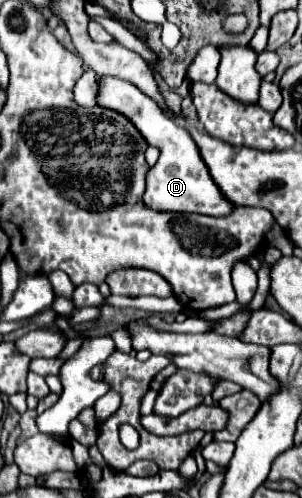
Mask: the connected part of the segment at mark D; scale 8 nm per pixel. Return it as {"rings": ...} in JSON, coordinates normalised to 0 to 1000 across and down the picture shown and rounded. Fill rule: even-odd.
{"rings":[[[344,155],[331,159],[325,179],[325,211],[397,223],[404,231],[424,231],[450,255],[464,255],[464,267],[477,279],[490,279],[497,291],[517,291],[530,299],[523,327],[490,347],[490,376],[477,388],[477,408],[517,424],[609,424],[609,428],[669,428],[669,432],[709,432],[709,436],[748,436],[762,432],[781,412],[755,404],[722,371],[709,367],[656,291],[623,271],[623,263],[589,251],[576,239],[563,239],[490,191],[477,191],[450,171],[404,163],[391,155]]]}

